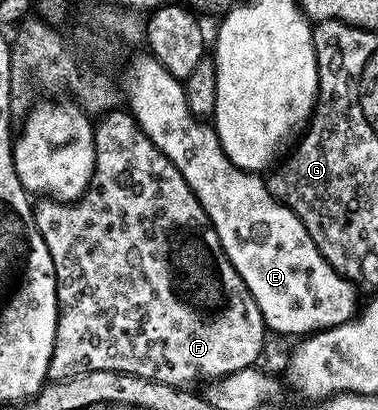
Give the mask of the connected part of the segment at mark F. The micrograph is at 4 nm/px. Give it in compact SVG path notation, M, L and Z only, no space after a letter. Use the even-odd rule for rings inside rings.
M105 117L98 118L93 128L93 176L80 199L70 205L65 201L45 197L38 202L41 204L36 204L33 213L33 224L39 229L51 253L57 278L57 336L49 362L49 379L70 379L88 371L122 371L124 375L138 375L144 379L153 379L156 383L185 389L193 385L189 383L195 382L196 379L216 381L225 375L242 371L244 367L254 366L265 347L267 328L247 285L243 285L243 277L239 277L231 261L227 261L227 253L223 253L223 245L219 245L219 237L209 223L203 205L199 205L191 185L183 181L180 169L171 165L169 158L151 142L147 133L143 133L141 126L132 117L126 118L125 127L117 119L111 120L110 123L107 120Z

